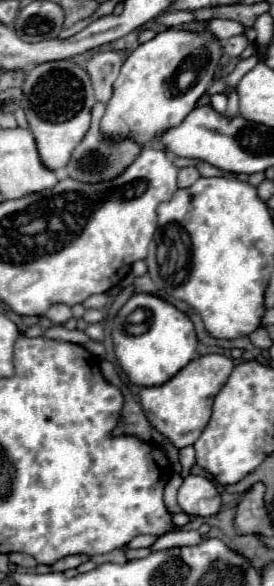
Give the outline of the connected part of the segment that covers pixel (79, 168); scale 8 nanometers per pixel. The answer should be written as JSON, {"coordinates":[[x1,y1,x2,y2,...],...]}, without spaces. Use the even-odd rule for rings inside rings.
{"coordinates":[[96,101,94,109,92,109,92,127,86,133,86,137,82,139,82,143,74,149,68,165,66,165,66,173,68,177,74,177,78,181,106,181,106,179,114,179,118,173,122,173,130,163,134,163,134,159,138,157,138,153,142,151,140,145,130,145,130,141,122,141,122,145,106,145,106,141,102,141,102,135,98,133,98,121,102,119,104,113,104,103]]}

